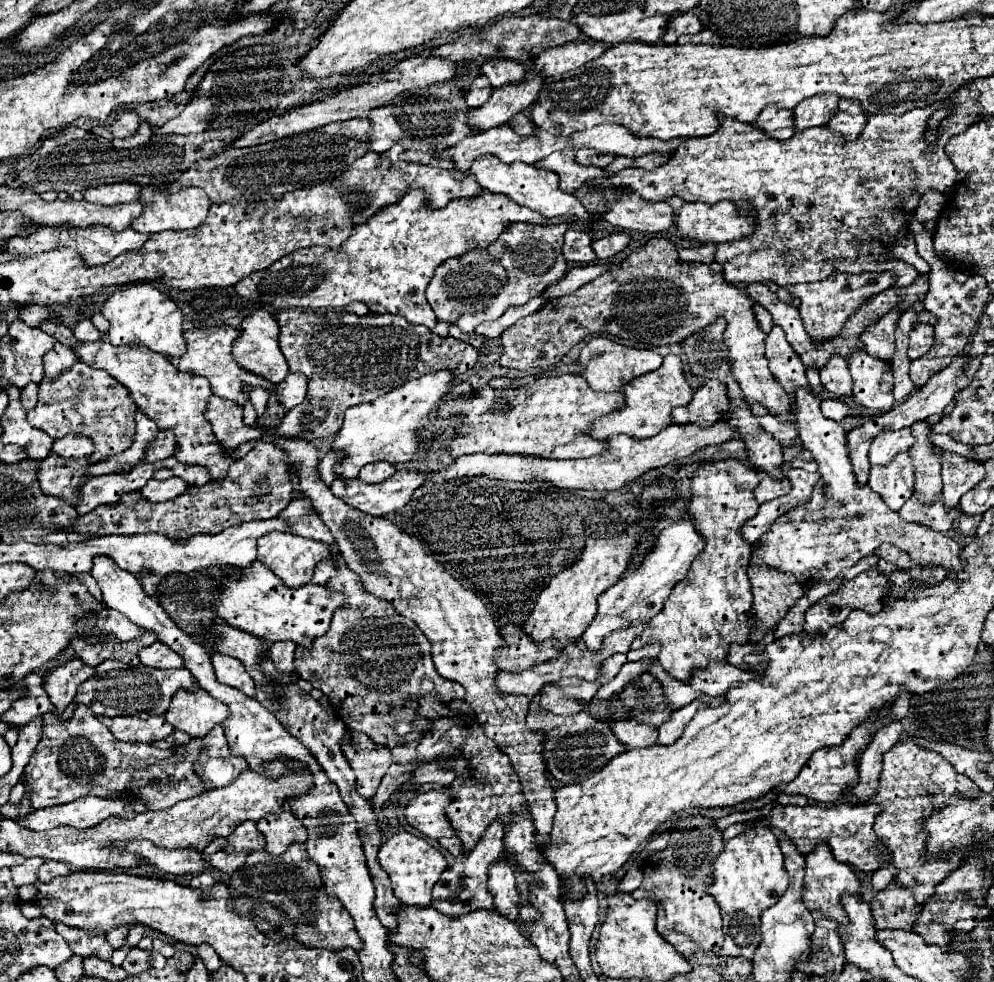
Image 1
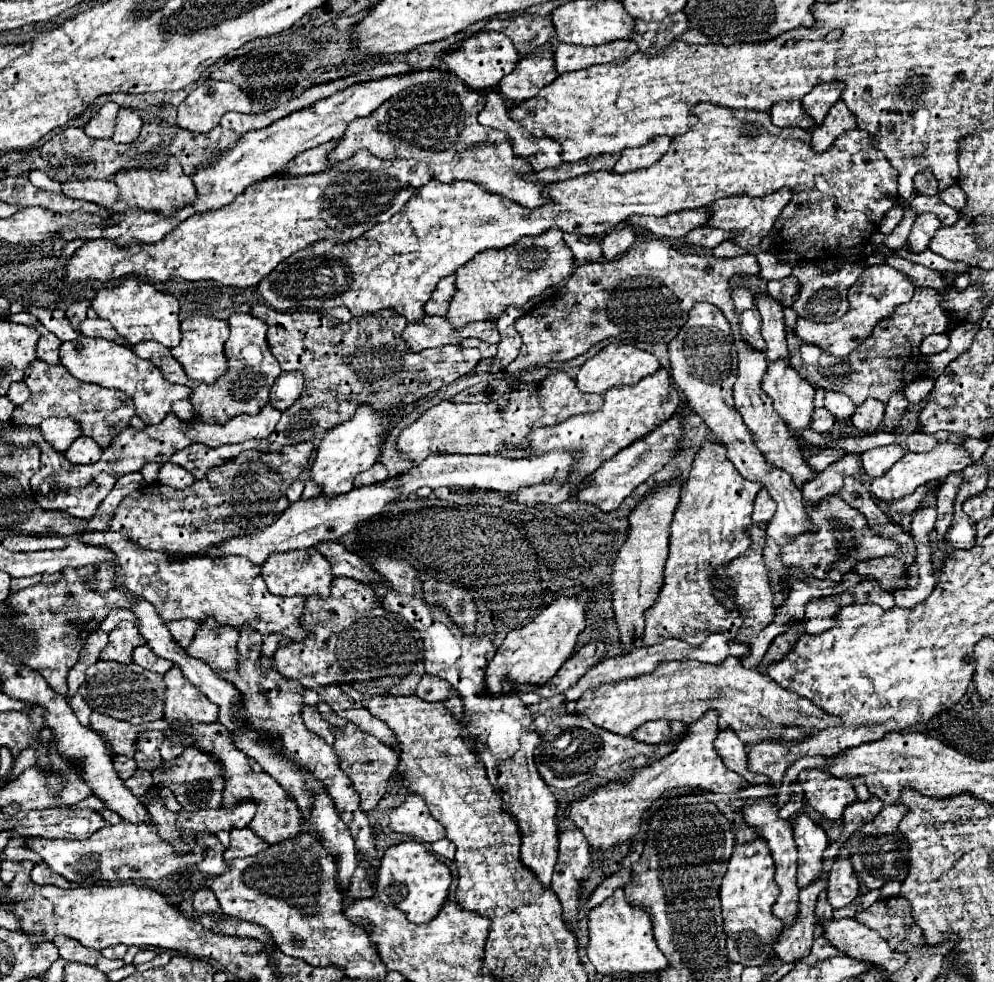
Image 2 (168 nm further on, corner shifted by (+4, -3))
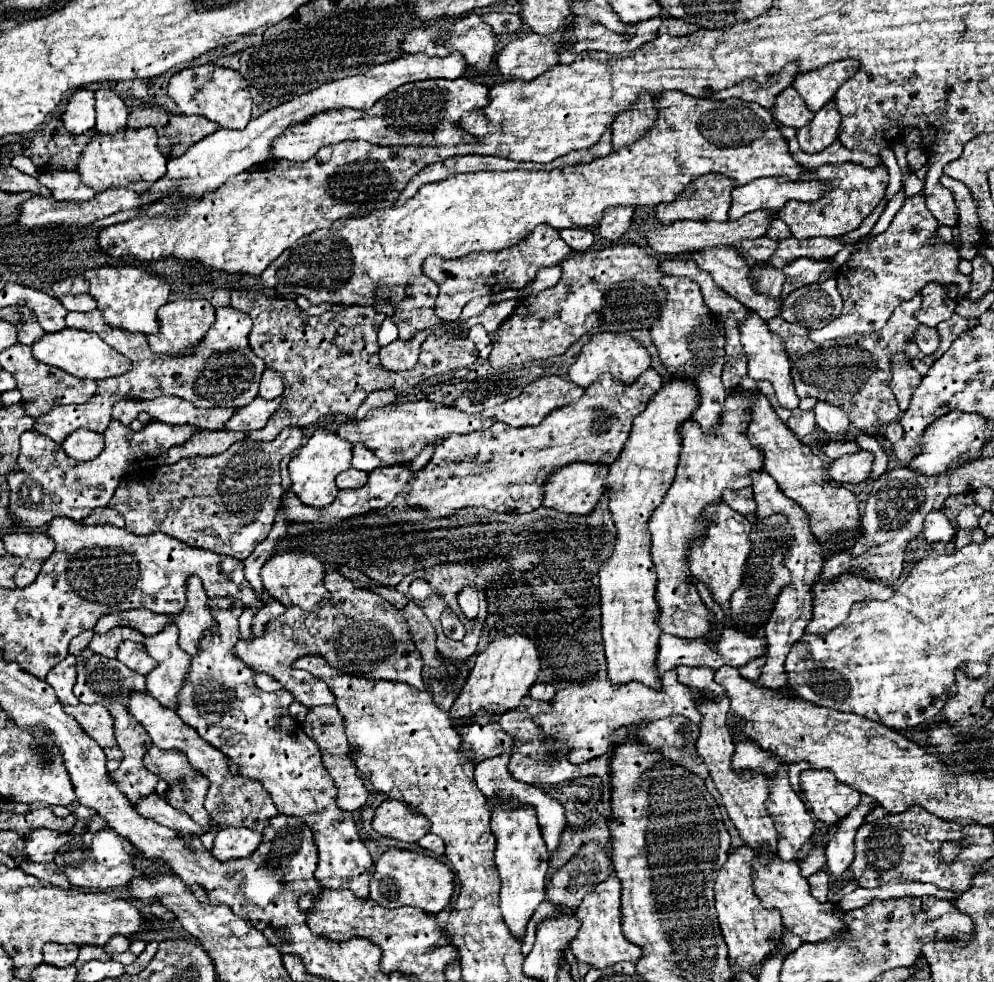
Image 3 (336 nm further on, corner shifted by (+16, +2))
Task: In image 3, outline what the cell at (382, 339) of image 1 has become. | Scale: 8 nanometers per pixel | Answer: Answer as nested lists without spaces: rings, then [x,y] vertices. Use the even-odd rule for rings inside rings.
[[[242,289],[231,291],[230,306],[250,314],[254,322],[250,332],[252,350],[268,368],[282,374],[286,386],[280,408],[262,430],[248,432],[246,438],[250,440],[272,440],[288,426],[304,428],[326,416],[352,418],[370,392],[392,390],[394,394],[408,394],[422,380],[456,368],[468,368],[478,360],[474,342],[468,338],[458,344],[442,336],[428,336],[420,348],[418,364],[412,370],[392,372],[382,368],[378,356],[378,330],[386,316],[370,306],[346,306],[340,312],[330,310],[322,316],[306,316],[292,300]]]

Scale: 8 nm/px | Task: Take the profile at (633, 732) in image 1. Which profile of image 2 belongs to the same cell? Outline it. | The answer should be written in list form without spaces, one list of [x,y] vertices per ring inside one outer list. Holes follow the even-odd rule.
[[[660,719],[656,723],[644,723],[642,727],[638,727],[632,737],[640,743],[648,743],[648,745],[656,745],[656,743],[678,743],[680,739],[684,739],[684,733],[688,733],[688,725],[684,725],[684,731],[680,731],[680,735],[672,733],[670,723],[666,719]]]

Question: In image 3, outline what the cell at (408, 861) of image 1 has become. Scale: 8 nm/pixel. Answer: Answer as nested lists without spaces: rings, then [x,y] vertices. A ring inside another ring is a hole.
[[[388,848],[376,862],[376,872],[370,880],[370,898],[384,908],[414,906],[430,914],[438,914],[450,900],[454,884],[452,870],[432,856],[414,850]]]

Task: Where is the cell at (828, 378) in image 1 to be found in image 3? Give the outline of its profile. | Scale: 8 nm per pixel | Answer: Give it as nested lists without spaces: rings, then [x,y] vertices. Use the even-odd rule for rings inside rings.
[[[818,400],[814,406],[816,422],[820,428],[824,428],[828,434],[846,434],[848,430],[848,416],[840,406],[834,406],[826,400]]]

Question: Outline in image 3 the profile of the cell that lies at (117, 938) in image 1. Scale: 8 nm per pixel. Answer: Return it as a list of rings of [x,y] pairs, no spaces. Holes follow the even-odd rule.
[[[112,938],[108,942],[108,946],[104,946],[104,952],[108,952],[108,954],[124,952],[124,950],[128,950],[128,946],[130,946],[130,938]]]

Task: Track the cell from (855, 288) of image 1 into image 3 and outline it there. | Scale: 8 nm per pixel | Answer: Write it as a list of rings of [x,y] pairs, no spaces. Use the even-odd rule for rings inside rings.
[[[916,194],[912,198],[906,198],[890,226],[876,236],[876,240],[868,242],[868,238],[860,240],[860,248],[852,254],[852,258],[836,270],[838,290],[844,300],[844,308],[840,312],[840,318],[832,320],[828,326],[818,330],[808,330],[808,336],[812,342],[824,342],[834,338],[844,338],[852,334],[868,334],[880,330],[894,308],[904,302],[912,300],[928,282],[938,284],[958,284],[960,286],[960,298],[968,292],[968,276],[962,276],[956,266],[960,262],[960,254],[956,248],[944,246],[942,242],[936,242],[932,238],[932,230],[936,230],[938,220],[932,218],[930,210],[926,208],[924,194]]]

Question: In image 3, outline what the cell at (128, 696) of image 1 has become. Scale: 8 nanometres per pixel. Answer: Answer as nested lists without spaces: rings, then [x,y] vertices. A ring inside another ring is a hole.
[[[88,648],[76,656],[76,668],[78,668],[78,676],[76,676],[76,684],[74,684],[74,694],[82,704],[108,706],[112,702],[118,702],[118,704],[126,706],[132,694],[146,692],[146,676],[144,674],[138,674],[138,672],[126,668],[120,660],[110,660],[106,656],[94,654]]]

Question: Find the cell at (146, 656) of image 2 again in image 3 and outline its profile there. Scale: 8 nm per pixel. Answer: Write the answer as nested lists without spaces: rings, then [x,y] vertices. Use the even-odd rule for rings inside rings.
[[[122,642],[118,646],[118,660],[140,674],[148,674],[152,668],[156,668],[156,662],[148,656],[146,646],[140,642]]]

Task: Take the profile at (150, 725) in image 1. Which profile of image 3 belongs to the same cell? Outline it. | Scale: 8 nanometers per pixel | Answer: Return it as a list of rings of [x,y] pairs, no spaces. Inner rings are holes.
[[[64,706],[68,714],[76,718],[76,722],[82,726],[82,730],[94,738],[102,748],[114,748],[116,738],[114,738],[114,722],[110,712],[104,706]]]

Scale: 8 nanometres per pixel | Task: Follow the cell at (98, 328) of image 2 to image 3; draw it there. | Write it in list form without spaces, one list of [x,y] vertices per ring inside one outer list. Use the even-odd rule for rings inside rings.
[[[232,306],[216,308],[216,322],[212,324],[212,330],[208,330],[204,342],[196,346],[196,354],[188,354],[188,358],[154,354],[148,348],[148,340],[144,334],[124,334],[124,330],[112,330],[104,322],[100,310],[68,312],[66,326],[96,332],[108,346],[130,358],[132,370],[121,376],[100,380],[96,398],[92,398],[92,402],[54,406],[48,414],[40,416],[34,424],[34,430],[52,438],[54,442],[62,442],[68,434],[72,434],[72,430],[78,428],[88,428],[102,434],[108,426],[112,402],[116,402],[116,398],[152,400],[162,394],[174,394],[192,402],[198,408],[242,408],[258,396],[258,382],[262,372],[266,370],[264,360],[258,358],[248,344],[252,318],[246,312],[234,310]]]

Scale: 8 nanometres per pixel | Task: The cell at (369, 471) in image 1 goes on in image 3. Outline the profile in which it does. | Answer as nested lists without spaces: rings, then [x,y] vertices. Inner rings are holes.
[[[348,468],[342,474],[338,474],[336,478],[336,486],[338,488],[360,488],[364,486],[364,482],[368,482],[368,474],[356,468]]]

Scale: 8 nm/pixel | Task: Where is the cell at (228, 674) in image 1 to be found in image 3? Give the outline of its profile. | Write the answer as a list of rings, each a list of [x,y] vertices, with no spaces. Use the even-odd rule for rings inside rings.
[[[198,578],[188,580],[188,602],[184,610],[176,616],[174,624],[180,630],[180,648],[190,656],[196,656],[200,652],[200,640],[206,636],[206,630],[214,628],[216,624],[208,606],[208,596]]]

